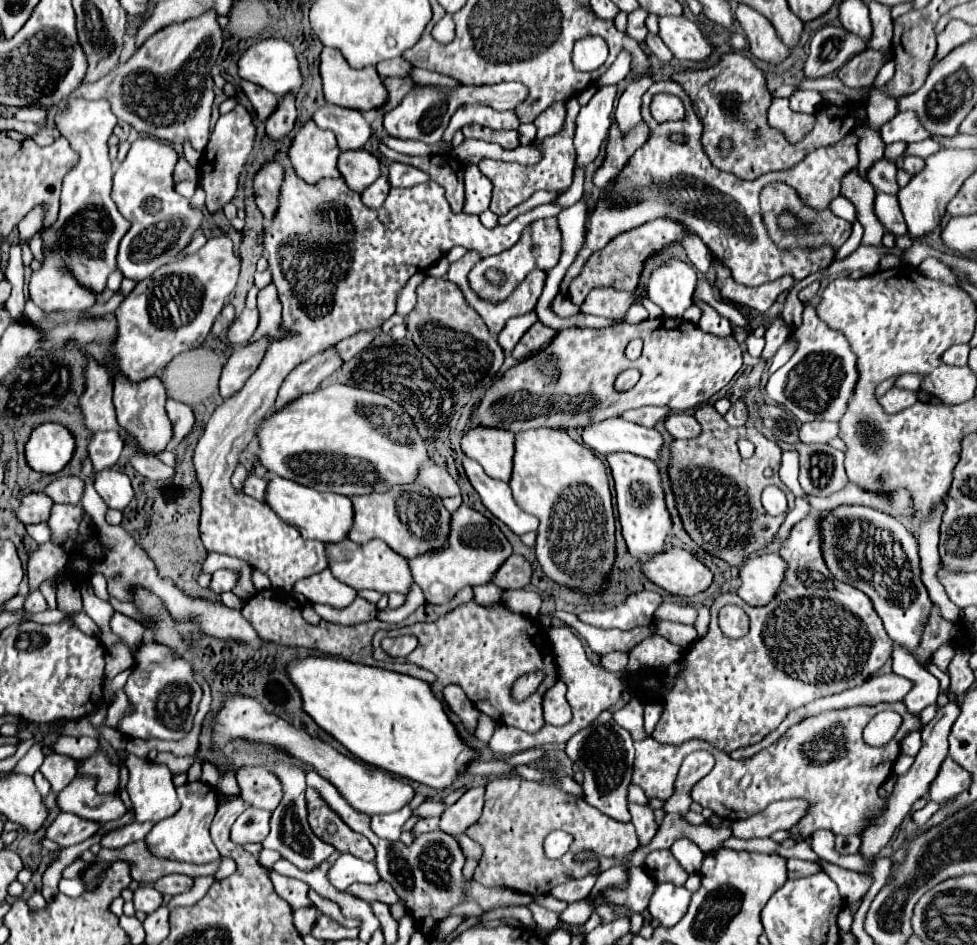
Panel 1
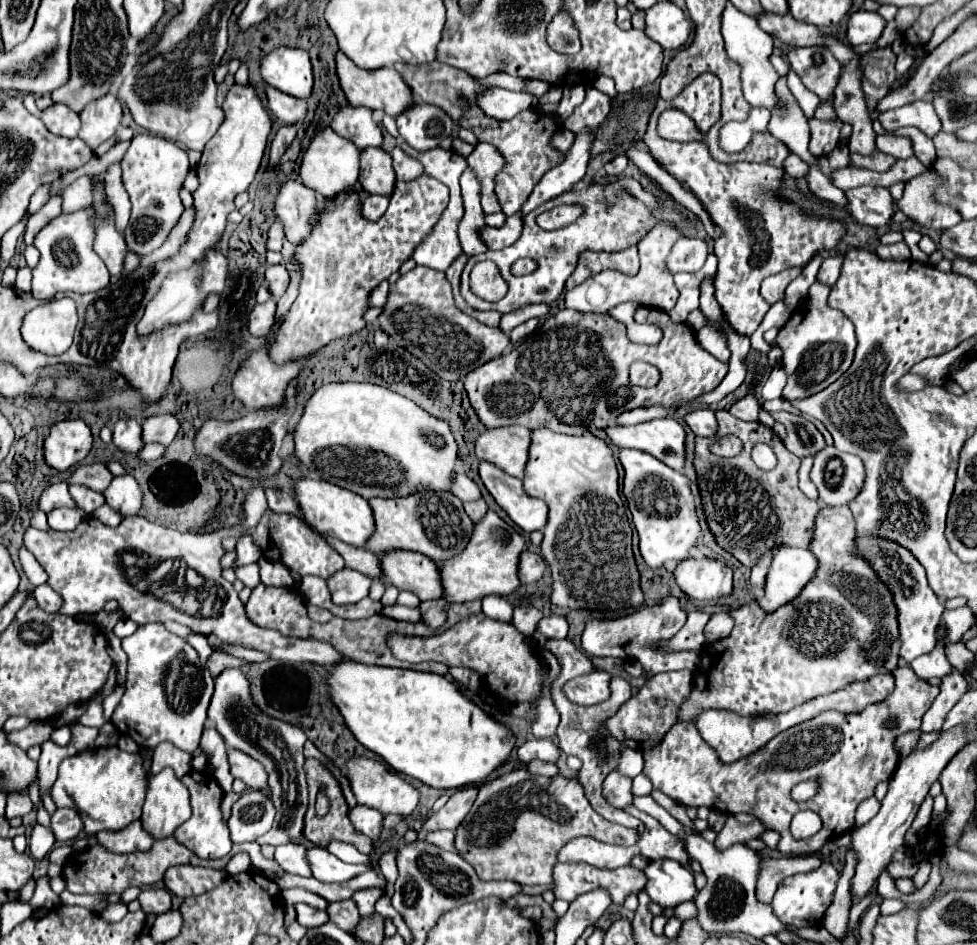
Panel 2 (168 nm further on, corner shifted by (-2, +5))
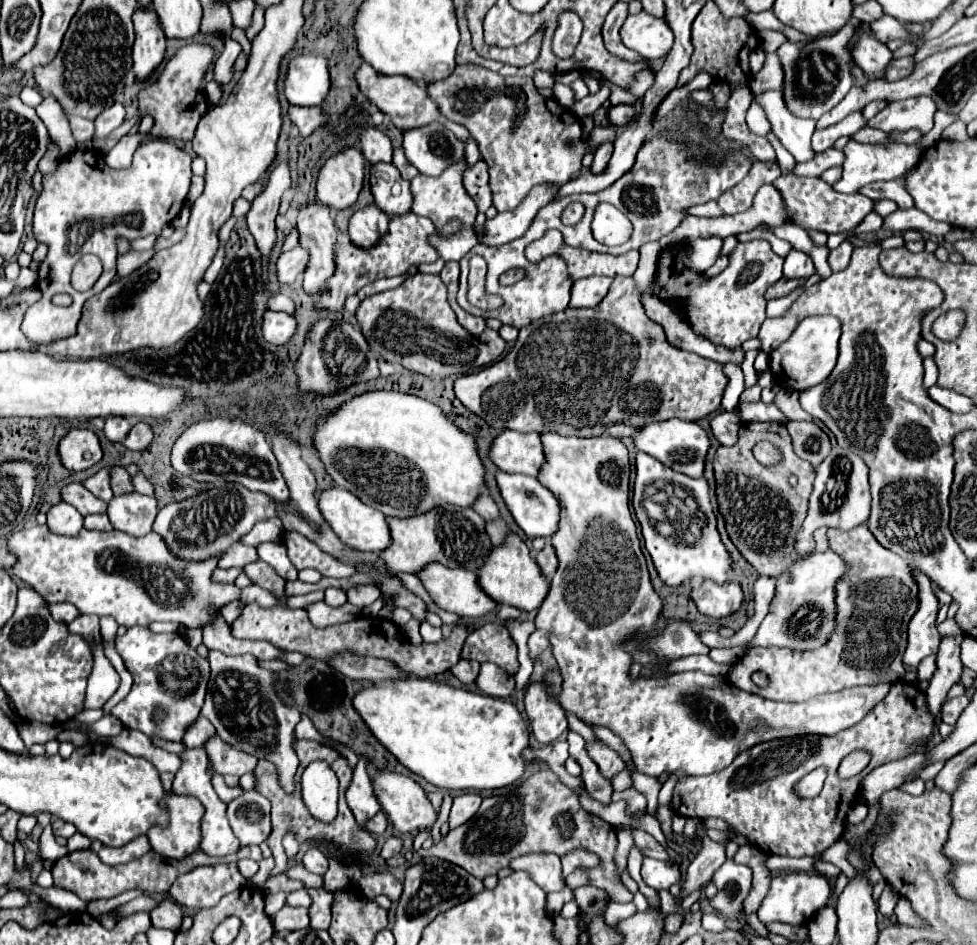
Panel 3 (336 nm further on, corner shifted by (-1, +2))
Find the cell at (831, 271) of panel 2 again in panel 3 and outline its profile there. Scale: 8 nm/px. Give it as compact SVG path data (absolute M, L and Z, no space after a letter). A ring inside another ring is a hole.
M844 241L844 243L840 243L840 247L836 247L834 251L830 251L830 259L828 261L830 261L832 271L842 271L842 269L848 267L852 249L854 249L854 245L850 241Z

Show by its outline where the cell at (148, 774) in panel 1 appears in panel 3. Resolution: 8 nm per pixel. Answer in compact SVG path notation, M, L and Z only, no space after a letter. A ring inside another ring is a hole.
M168 793L164 803L170 809L170 825L166 829L152 827L148 831L152 849L168 859L182 859L200 851L204 805L194 797L180 797L176 793Z

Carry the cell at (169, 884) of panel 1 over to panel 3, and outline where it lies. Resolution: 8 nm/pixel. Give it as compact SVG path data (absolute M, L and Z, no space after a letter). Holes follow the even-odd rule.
M220 863L212 867L196 867L192 873L180 875L168 895L174 903L188 909L214 907L224 895L240 889L244 877L236 863Z

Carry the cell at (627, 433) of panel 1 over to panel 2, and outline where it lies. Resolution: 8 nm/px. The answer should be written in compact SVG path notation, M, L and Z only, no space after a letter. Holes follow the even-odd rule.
M673 418L651 420L635 426L607 426L605 434L617 448L637 448L649 452L677 472L683 470L685 426Z

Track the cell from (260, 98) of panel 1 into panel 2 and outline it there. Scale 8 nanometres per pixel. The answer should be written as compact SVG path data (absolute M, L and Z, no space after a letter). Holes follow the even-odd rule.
M265 86L265 94L269 100L269 110L279 124L297 124L305 118L305 110L307 110L305 100L283 94L273 86Z

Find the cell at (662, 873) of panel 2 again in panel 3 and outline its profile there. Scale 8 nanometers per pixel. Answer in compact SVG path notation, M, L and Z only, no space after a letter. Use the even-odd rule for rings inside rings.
M646 857L642 861L642 877L652 889L670 889L670 885L680 883L680 869L674 861L658 861Z

